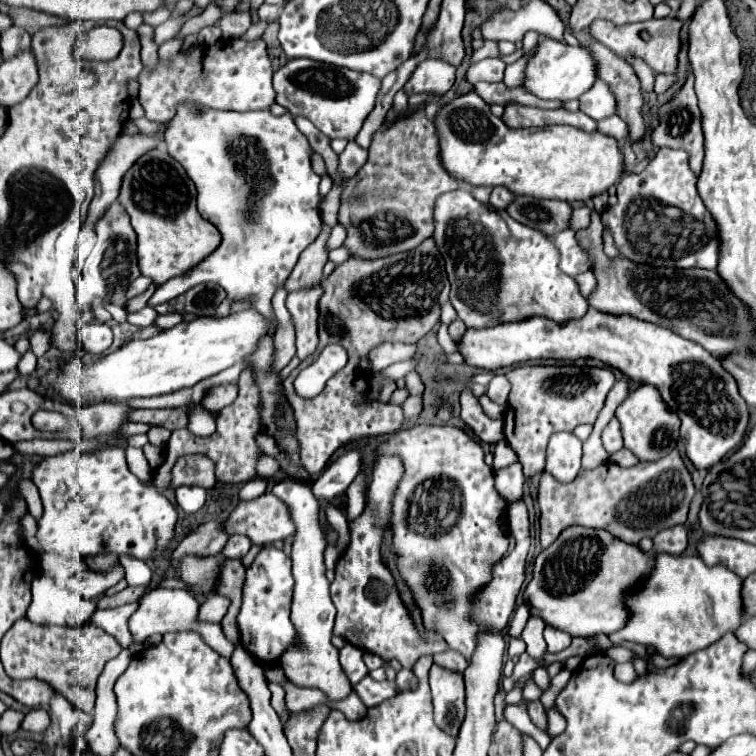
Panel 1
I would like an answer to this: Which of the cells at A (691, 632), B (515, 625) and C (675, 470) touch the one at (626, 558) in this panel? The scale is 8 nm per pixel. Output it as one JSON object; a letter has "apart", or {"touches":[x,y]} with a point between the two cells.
{"A":{"touches":[631,590]},"B":{"touches":[528,608]},"C":{"touches":[590,527]}}

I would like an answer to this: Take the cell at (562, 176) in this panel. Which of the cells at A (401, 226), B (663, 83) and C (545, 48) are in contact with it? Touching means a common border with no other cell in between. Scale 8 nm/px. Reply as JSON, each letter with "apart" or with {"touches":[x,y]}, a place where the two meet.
{"A":{"touches":[440,158]},"B":"apart","C":"apart"}

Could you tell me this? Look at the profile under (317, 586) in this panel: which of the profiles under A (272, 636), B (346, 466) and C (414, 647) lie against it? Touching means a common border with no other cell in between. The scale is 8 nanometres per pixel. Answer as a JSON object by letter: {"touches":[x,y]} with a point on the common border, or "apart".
{"A":{"touches":[290,610]},"B":{"touches":[312,491]},"C":{"touches":[334,607]}}

